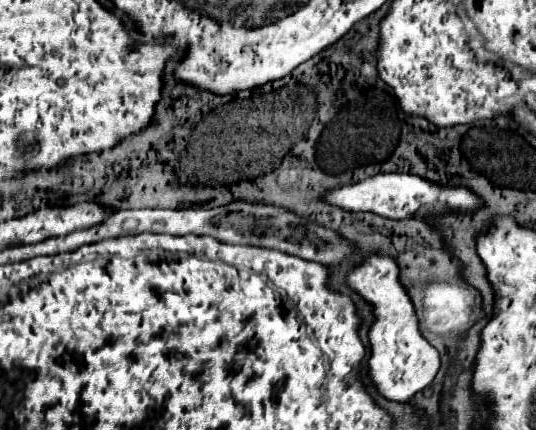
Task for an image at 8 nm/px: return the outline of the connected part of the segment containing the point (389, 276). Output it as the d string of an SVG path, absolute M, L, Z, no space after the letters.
M370 256L364 264L356 266L346 284L364 296L368 302L374 304L376 322L370 330L370 344L372 344L372 358L368 360L370 376L378 386L380 394L388 400L406 402L416 392L424 390L436 378L440 370L440 354L438 350L422 338L418 330L418 318L414 314L414 306L400 284L398 266L390 256Z

